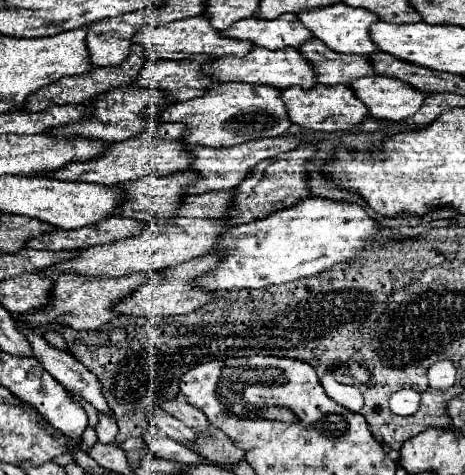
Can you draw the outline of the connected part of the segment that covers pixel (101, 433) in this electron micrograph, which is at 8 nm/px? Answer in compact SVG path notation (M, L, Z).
M98 413L96 433L98 433L98 441L100 443L112 443L114 441L114 435L118 433L118 427L116 427L114 417L110 417L108 413Z

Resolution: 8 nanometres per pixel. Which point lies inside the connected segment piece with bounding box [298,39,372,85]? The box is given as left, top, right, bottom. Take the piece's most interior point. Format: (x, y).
(331, 68)

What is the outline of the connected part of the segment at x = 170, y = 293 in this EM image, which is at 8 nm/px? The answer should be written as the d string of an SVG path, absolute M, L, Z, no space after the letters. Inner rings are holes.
M204 255L204 257L196 257L192 261L184 261L180 265L172 265L166 267L158 273L152 273L144 285L138 285L136 291L132 291L128 297L124 297L114 311L118 315L182 315L182 313L190 313L198 307L202 307L204 303L212 301L216 297L216 293L208 293L204 289L198 289L192 285L192 281L200 275L200 273L208 273L216 267L216 263L220 261L218 255Z

